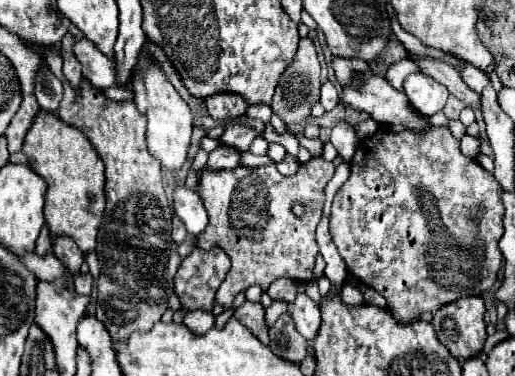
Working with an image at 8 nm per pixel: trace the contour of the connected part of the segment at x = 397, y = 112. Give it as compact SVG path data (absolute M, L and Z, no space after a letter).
M356 73L352 77L352 83L342 87L342 93L340 93L340 101L338 105L344 105L344 107L352 107L352 109L358 109L358 111L366 111L370 113L372 119L376 119L378 123L398 123L398 125L406 125L410 127L412 131L424 131L428 129L428 125L416 117L410 109L410 103L406 101L406 95L396 91L384 77L378 77L378 75L364 75L364 73Z

